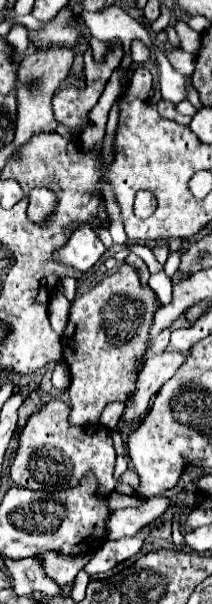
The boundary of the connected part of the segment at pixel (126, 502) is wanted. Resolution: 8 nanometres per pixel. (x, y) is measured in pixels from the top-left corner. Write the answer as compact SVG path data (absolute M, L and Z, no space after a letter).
M111 494L109 498L109 506L111 510L119 510L119 508L127 508L127 506L141 506L143 502L133 498L133 496L121 496L121 494Z

